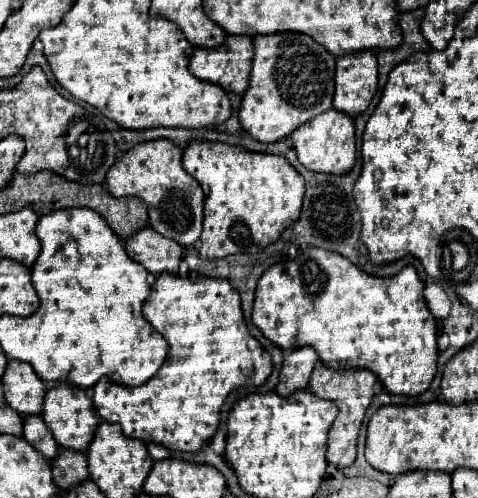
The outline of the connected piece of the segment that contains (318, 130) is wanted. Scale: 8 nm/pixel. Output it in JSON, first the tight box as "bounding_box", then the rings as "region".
{"bounding_box":[292,112,356,174],"region":[[[324,112],[310,120],[310,124],[302,124],[302,128],[294,130],[292,146],[298,154],[298,160],[312,172],[322,174],[346,174],[356,164],[356,138],[354,138],[354,120],[342,116],[340,112]]]}

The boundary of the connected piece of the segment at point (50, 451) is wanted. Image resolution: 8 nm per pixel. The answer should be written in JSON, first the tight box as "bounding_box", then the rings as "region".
{"bounding_box":[24,416,58,460],"region":[[[26,416],[26,432],[24,438],[38,450],[42,452],[48,460],[54,460],[54,456],[58,454],[58,444],[52,436],[52,432],[48,430],[48,426],[44,424],[44,420],[40,416]]]}

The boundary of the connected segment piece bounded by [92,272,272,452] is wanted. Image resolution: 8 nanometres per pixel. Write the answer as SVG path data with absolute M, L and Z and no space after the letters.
M164 272L156 278L142 312L150 326L170 342L170 350L160 368L160 376L156 374L146 384L136 388L118 386L110 380L100 380L92 388L94 408L102 420L120 424L122 432L128 438L142 440L146 444L154 442L168 450L198 452L214 438L220 424L220 412L228 394L242 386L262 386L272 372L272 358L248 332L238 292L226 280L206 276L202 280L190 280Z

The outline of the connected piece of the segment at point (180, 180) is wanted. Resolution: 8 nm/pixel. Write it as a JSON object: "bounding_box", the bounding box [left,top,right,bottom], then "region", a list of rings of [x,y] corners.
{"bounding_box":[106,140,204,248],"region":[[[170,140],[144,142],[128,150],[106,176],[108,192],[116,198],[136,196],[150,208],[150,226],[176,240],[184,248],[192,248],[202,232],[204,192],[200,184],[182,168],[182,150]]]}

